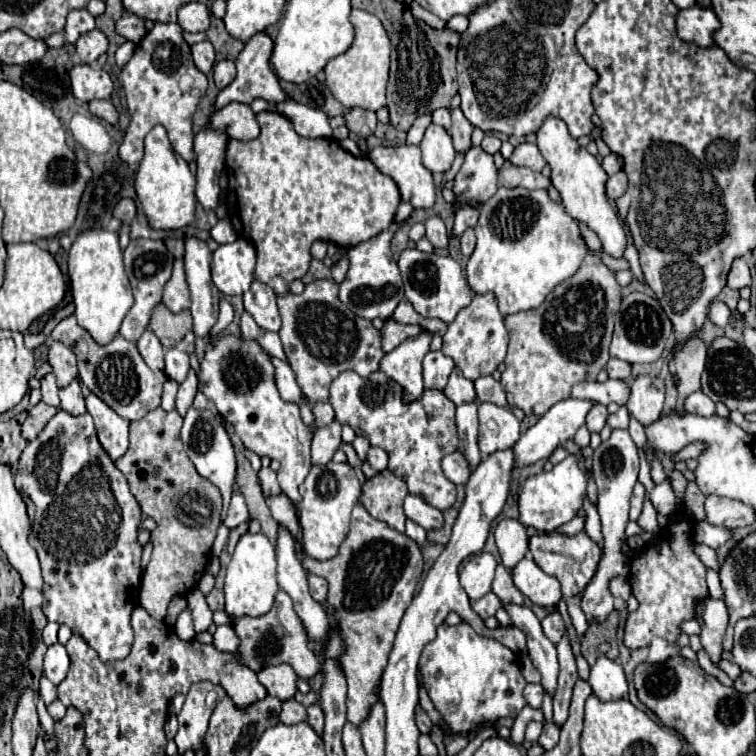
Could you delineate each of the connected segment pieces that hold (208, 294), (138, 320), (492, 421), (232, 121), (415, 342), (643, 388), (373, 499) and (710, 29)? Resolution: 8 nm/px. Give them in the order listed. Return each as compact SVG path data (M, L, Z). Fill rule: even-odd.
M194 237L186 239L186 279L192 295L192 317L194 317L194 333L196 337L206 337L218 319L218 301L220 291L212 283L210 277L210 261L212 253L204 241Z
M132 239L130 245L126 247L126 251L124 251L124 267L126 267L126 275L130 279L130 285L132 285L132 291L134 291L134 299L136 299L136 303L132 305L128 315L124 317L122 327L118 331L126 341L136 343L140 339L140 335L146 331L154 307L162 301L162 289L164 289L166 281L172 275L172 263L174 263L174 257L166 249L164 241Z
M480 403L478 415L480 415L478 447L482 455L514 447L514 443L520 437L520 421L508 407Z
M236 101L212 113L210 123L214 129L224 131L230 139L250 141L260 135L260 125L256 123L256 115L250 109L250 105L236 103Z
M422 329L416 337L410 337L392 349L380 363L380 369L402 387L406 401L418 399L424 391L422 359L430 349L430 341L432 333Z
M636 377L632 379L632 395L626 403L630 415L644 427L656 423L664 405L664 381L660 377Z
M384 469L364 483L360 503L372 517L388 523L392 529L402 533L406 521L402 509L404 495L408 495L406 483L398 479L392 471Z
M698 5L690 9L682 9L676 19L678 37L696 43L698 47L712 47L714 45L714 31L720 27L720 21L712 9L702 9Z

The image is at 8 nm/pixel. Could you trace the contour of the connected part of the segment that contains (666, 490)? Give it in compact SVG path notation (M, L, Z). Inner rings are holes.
M668 479L664 483L660 483L660 485L656 485L648 493L648 497L650 497L650 503L656 507L656 511L662 513L662 515L672 515L678 509L676 497L674 497L674 491L672 491L672 485L670 485Z

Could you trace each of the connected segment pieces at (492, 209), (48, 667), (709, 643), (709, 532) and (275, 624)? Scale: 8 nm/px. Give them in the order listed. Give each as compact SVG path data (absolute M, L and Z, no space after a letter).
M500 187L496 191L496 195L492 199L488 199L484 203L484 207L480 209L480 219L478 219L478 225L474 227L474 231L476 231L478 243L476 243L472 257L468 259L468 265L466 265L468 285L472 287L474 293L494 293L502 315L540 307L540 303L546 299L546 295L558 283L562 283L564 279L572 277L578 271L582 259L588 253L598 255L612 271L630 269L626 259L614 259L614 257L606 255L604 251L596 253L596 251L588 249L588 245L580 233L578 223L566 215L562 203L556 203L548 197L546 189L530 191L530 189L522 189L522 187L516 187L516 189Z
M60 643L50 645L48 651L46 651L46 655L44 655L44 675L46 675L54 685L58 685L58 683L66 677L68 665L70 665L70 659L68 659L66 647L60 645Z
M702 599L696 607L696 621L702 625L702 645L704 651L710 655L712 663L718 665L722 659L722 639L728 625L728 611L726 603L720 599Z
M700 521L694 527L694 541L696 543L704 543L704 545L708 545L712 549L722 547L730 537L732 537L732 531L730 529L716 527L716 525L710 525L706 521Z
M278 593L272 611L268 611L266 615L260 617L244 617L244 619L232 619L232 615L228 615L232 629L236 631L238 639L240 639L240 647L234 651L238 655L238 659L242 661L242 665L248 665L252 671L260 671L266 665L280 665L280 663L290 663L292 669L296 671L296 675L304 681L312 679L316 673L322 671L322 661L324 659L334 659L340 661L340 657L344 655L346 647L344 647L344 639L340 635L340 629L336 625L332 625L330 629L330 637L324 643L324 653L316 655L310 647L308 647L308 635L306 629L302 625L302 621L298 619L296 611L292 609L292 601L286 593Z

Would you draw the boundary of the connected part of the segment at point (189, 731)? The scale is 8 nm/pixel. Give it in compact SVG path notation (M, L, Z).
M200 681L190 687L184 707L178 715L180 729L178 729L178 735L174 737L180 755L186 749L198 751L202 747L212 709L224 697L226 697L224 687L214 685L210 681Z

